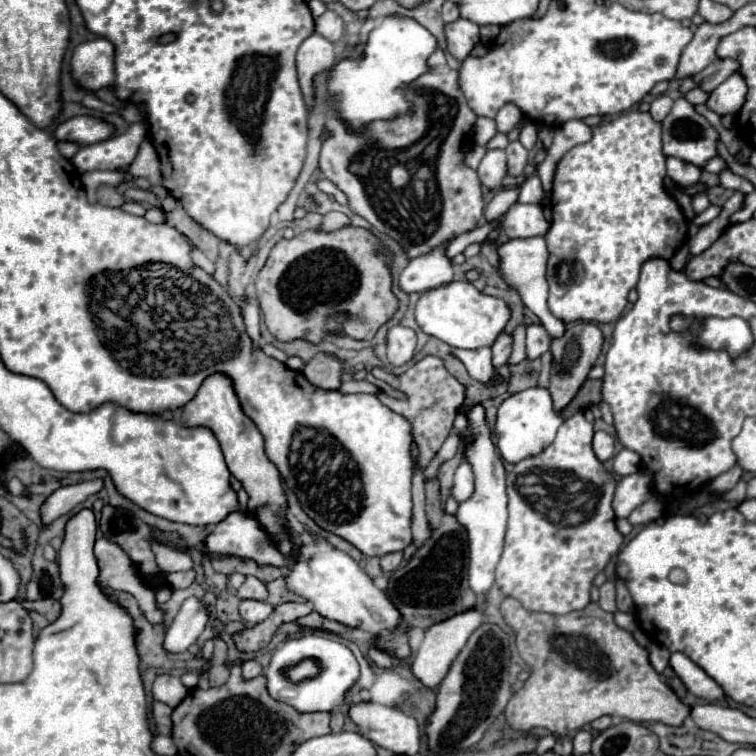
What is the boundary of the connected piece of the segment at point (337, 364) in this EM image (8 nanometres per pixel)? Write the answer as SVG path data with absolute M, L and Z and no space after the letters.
M316 353L306 363L302 373L316 387L340 389L342 373L344 373L344 359L336 357L334 353Z

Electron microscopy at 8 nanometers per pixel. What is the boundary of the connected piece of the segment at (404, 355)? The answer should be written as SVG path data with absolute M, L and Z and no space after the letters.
M394 325L388 331L388 361L392 365L404 365L412 359L416 347L416 333L408 327Z

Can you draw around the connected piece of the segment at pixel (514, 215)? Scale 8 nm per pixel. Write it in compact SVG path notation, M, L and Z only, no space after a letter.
M514 203L508 209L502 227L504 227L504 231L510 239L536 237L536 235L546 235L548 233L550 221L544 217L544 209L540 205Z

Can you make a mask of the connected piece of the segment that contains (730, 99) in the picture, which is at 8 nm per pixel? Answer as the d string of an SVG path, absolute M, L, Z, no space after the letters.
M734 73L710 93L706 105L718 115L736 115L744 105L744 97L746 97L746 83L740 73Z

